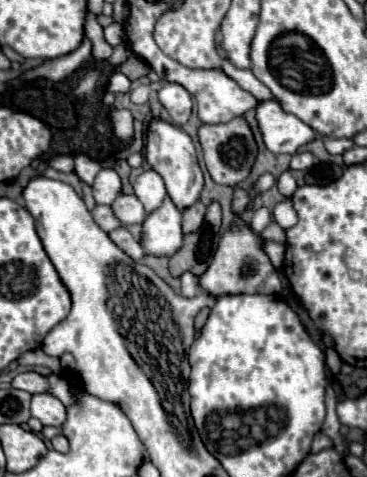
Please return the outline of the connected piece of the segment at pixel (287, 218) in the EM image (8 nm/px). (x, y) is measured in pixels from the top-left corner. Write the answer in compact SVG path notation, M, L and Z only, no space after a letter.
M284 200L284 202L280 202L276 208L274 208L274 220L286 230L286 228L290 228L290 226L294 226L296 222L298 222L298 214L296 214L296 210L294 210L294 206L292 206L292 200Z

